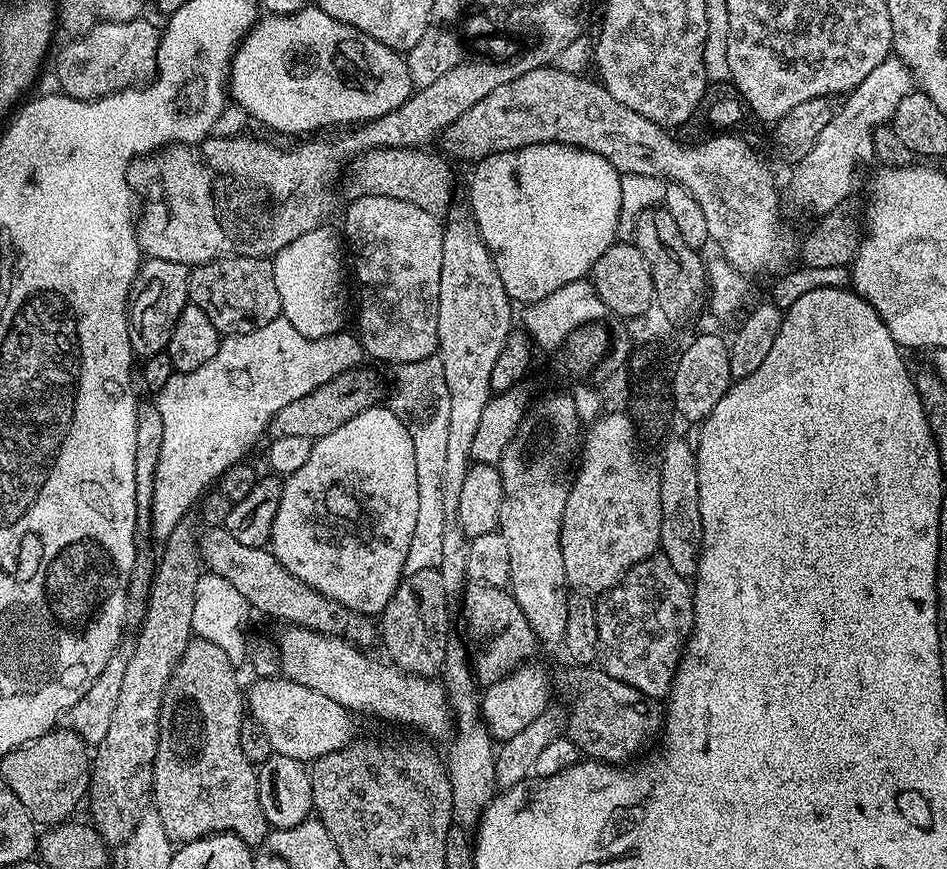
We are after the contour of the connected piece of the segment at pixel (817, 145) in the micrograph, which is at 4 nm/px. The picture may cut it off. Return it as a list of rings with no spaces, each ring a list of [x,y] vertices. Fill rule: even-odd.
[[[889,58],[883,60],[878,66],[874,66],[874,70],[870,70],[870,74],[866,74],[866,78],[862,78],[862,82],[858,82],[858,86],[843,97],[844,105],[841,108],[839,105],[833,111],[830,122],[826,122],[822,134],[818,134],[818,142],[814,142],[810,154],[806,154],[806,158],[799,160],[791,169],[792,177],[788,180],[788,196],[786,192],[787,207],[789,204],[800,212],[809,212],[812,218],[819,218],[828,212],[837,211],[841,207],[840,203],[856,188],[856,179],[860,176],[860,164],[873,159],[875,150],[873,129],[877,125],[887,125],[891,121],[894,110],[898,110],[898,102],[902,102],[902,98],[906,93],[913,91],[913,88],[912,74],[902,61]]]

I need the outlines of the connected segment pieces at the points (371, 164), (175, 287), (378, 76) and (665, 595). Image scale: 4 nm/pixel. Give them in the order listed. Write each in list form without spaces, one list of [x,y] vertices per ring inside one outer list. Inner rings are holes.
[[[371,148],[363,156],[351,161],[347,169],[348,177],[344,180],[344,188],[349,197],[385,196],[398,198],[402,202],[414,202],[414,206],[422,206],[436,217],[443,217],[443,212],[452,204],[452,168],[440,156],[431,156],[431,151],[422,148]]]
[[[148,258],[141,263],[136,282],[132,285],[128,323],[130,346],[137,357],[156,357],[167,349],[170,334],[174,334],[174,322],[188,305],[189,265],[166,262],[162,258]]]
[[[314,6],[299,8],[298,11],[291,12],[289,16],[268,14],[263,18],[257,19],[256,25],[248,31],[247,36],[240,43],[240,47],[236,49],[236,54],[232,58],[232,70],[230,73],[231,99],[235,103],[237,100],[258,123],[265,124],[266,127],[273,128],[276,132],[290,132],[294,136],[298,135],[299,132],[314,132],[310,134],[316,134],[319,133],[316,132],[319,128],[332,128],[335,124],[358,126],[369,120],[377,120],[379,116],[385,116],[387,112],[393,112],[394,109],[401,108],[412,97],[413,91],[414,85],[410,78],[408,62],[401,53],[395,52],[392,48],[382,46],[382,42],[370,38],[370,34],[362,34],[362,30],[358,30],[346,22],[338,22],[338,18],[330,18],[330,14],[326,14]]]
[[[653,554],[648,559],[635,564],[619,584],[609,588],[595,601],[598,618],[599,667],[608,676],[618,678],[634,690],[653,698],[667,697],[672,687],[672,677],[676,675],[680,657],[684,651],[686,638],[692,632],[692,589],[693,585],[670,566],[662,554]]]

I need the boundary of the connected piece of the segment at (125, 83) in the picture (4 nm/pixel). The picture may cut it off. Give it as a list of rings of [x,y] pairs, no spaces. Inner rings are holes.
[[[148,18],[130,22],[97,22],[90,34],[78,36],[67,41],[68,45],[60,52],[56,60],[56,76],[60,79],[59,91],[75,100],[97,100],[99,96],[109,96],[124,88],[131,88],[141,82],[147,82],[156,75],[156,59],[160,49],[161,29],[155,28]]]

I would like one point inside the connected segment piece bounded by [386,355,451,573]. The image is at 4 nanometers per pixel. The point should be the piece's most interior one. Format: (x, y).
(419, 398)

